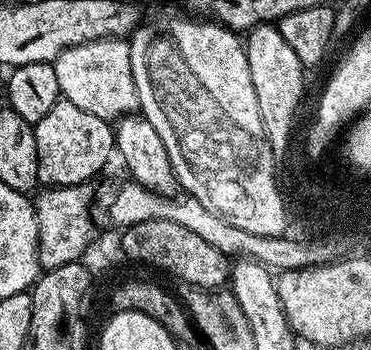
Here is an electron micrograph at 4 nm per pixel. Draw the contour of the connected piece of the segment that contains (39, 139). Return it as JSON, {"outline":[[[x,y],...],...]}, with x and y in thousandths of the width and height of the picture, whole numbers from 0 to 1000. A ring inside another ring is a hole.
{"outline":[[[175,283],[156,286],[89,360],[102,457],[102,511],[116,531],[226,529],[251,520],[251,506],[283,477],[313,437],[307,374],[299,349],[270,340],[205,306],[205,294]]]}

